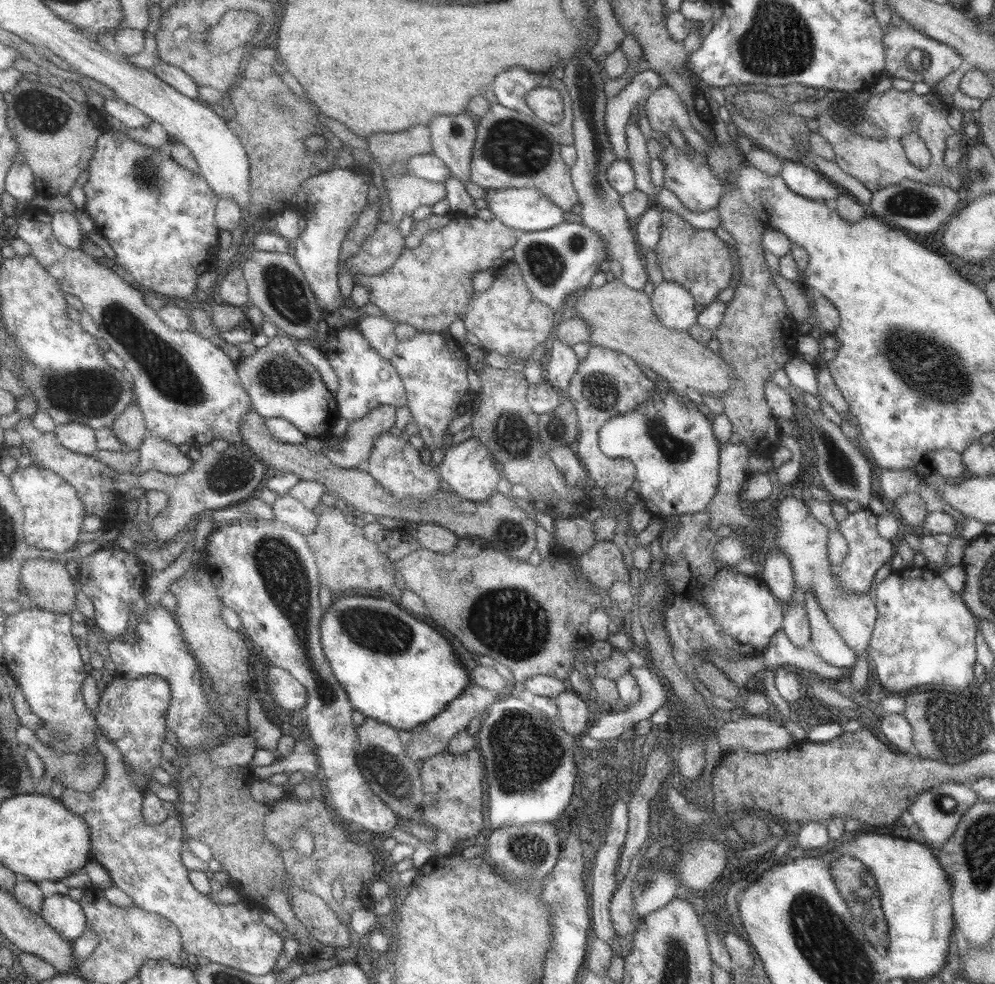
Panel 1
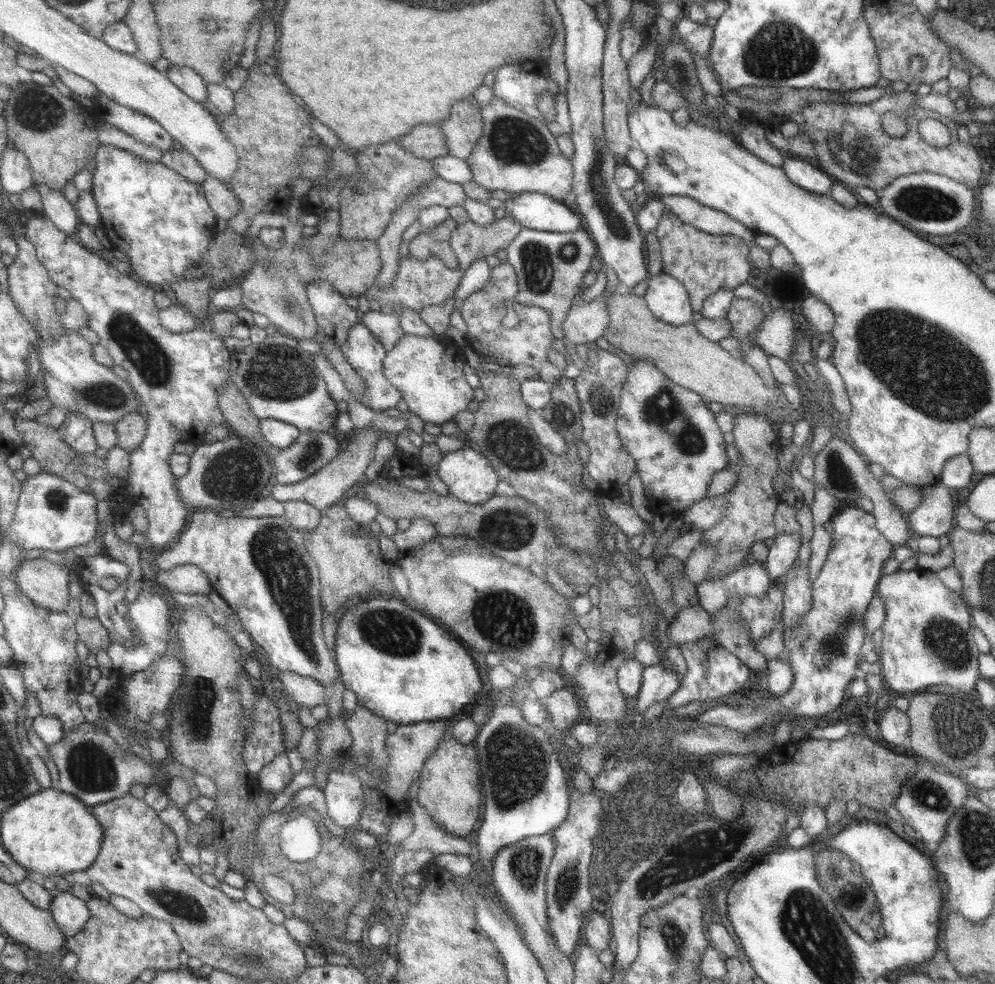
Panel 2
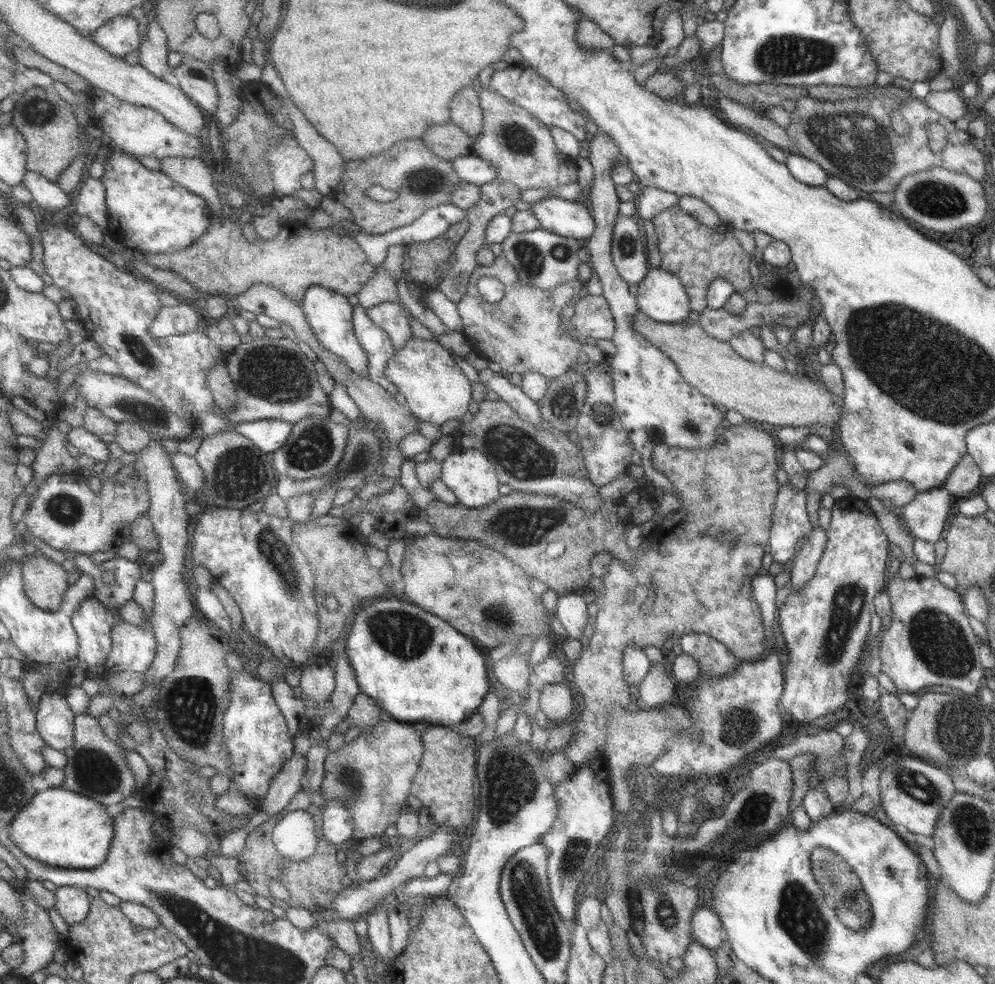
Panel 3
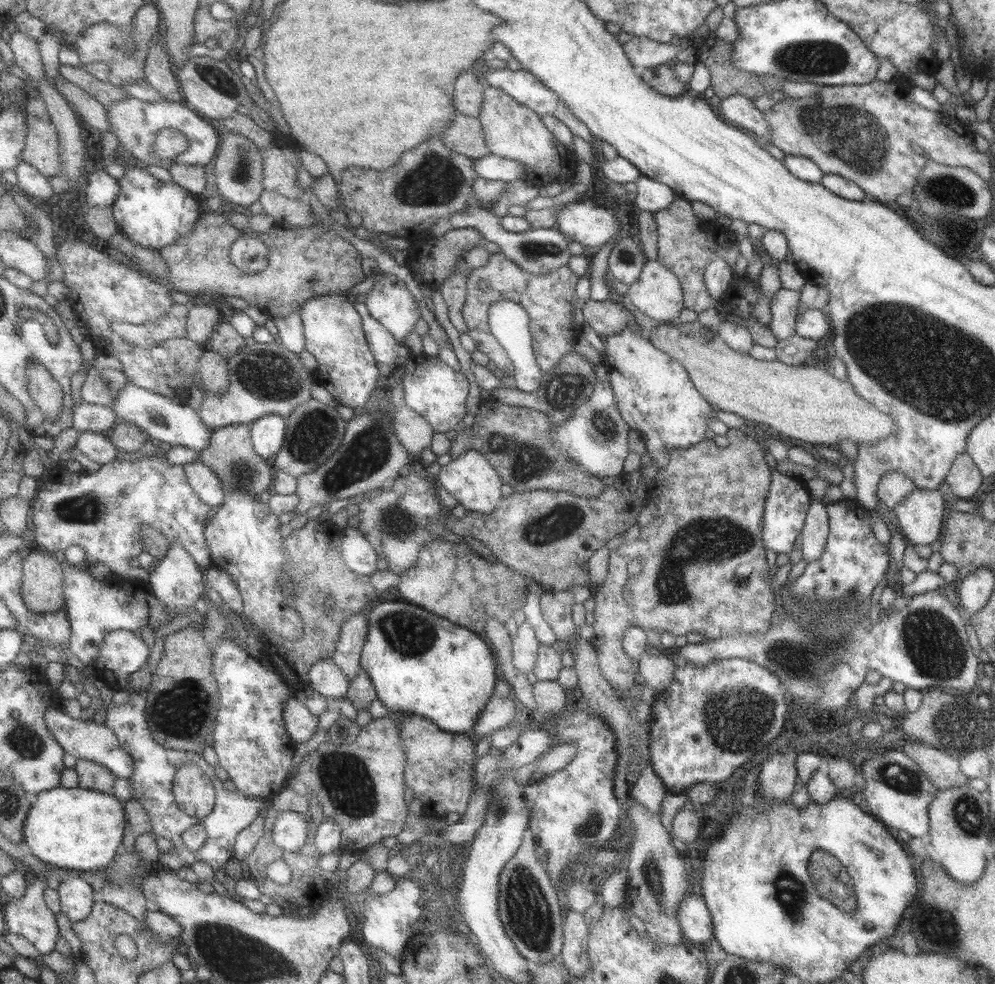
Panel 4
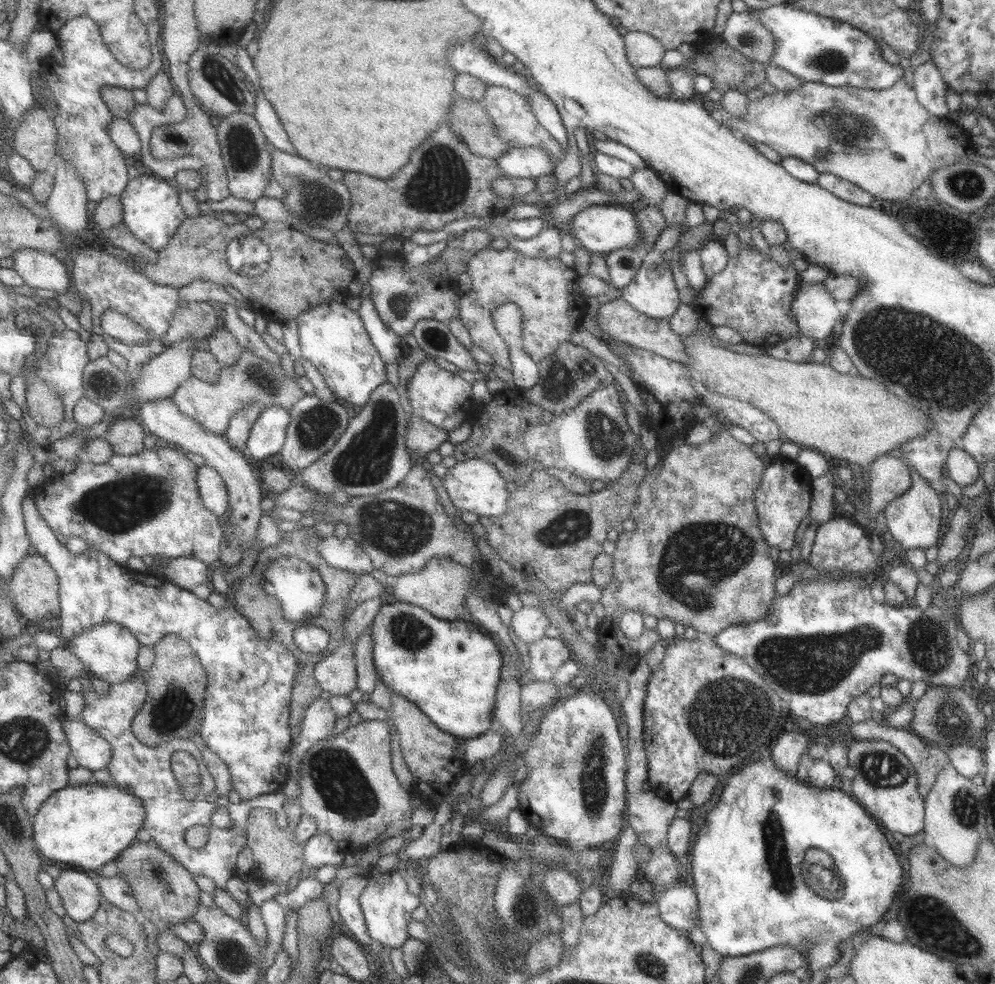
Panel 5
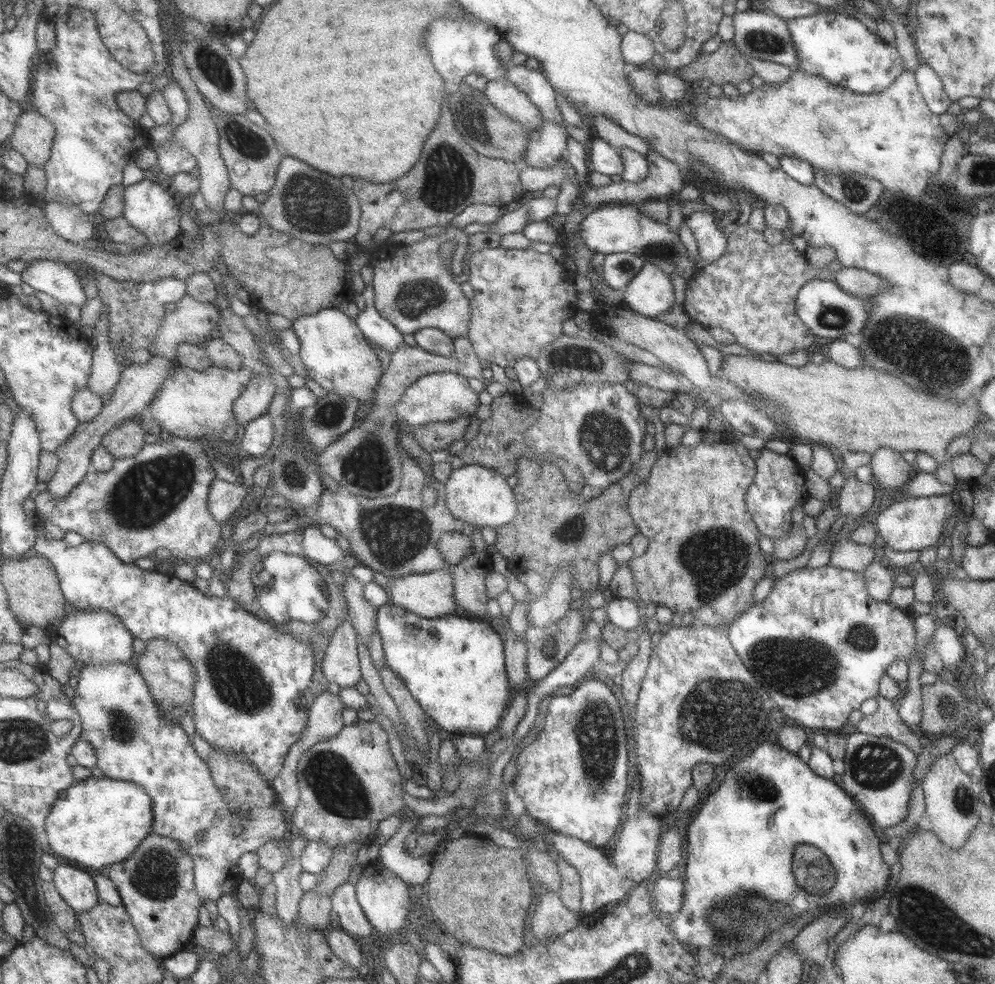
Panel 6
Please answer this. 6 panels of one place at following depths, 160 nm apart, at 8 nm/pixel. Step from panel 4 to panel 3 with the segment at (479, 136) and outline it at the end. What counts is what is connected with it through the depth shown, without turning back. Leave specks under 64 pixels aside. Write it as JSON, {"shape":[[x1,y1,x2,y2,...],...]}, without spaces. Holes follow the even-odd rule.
{"shape":[[453,122,433,125,426,130,421,139,435,154,449,161,463,155,475,154,475,138]]}

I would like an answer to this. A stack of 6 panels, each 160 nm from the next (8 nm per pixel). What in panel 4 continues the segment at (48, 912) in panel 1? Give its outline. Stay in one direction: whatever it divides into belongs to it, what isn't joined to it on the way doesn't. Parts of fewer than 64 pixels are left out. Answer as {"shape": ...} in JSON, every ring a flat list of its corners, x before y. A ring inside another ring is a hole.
{"shape":[[78,876,60,881,57,888,62,902,63,913,73,922,86,920,94,910,94,903,99,895,89,884,89,880]]}

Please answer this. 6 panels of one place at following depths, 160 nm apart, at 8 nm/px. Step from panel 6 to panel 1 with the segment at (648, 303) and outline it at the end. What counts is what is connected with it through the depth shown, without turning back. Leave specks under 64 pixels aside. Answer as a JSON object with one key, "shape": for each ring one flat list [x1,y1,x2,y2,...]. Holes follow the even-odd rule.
{"shape":[[663,280,654,285,650,305,658,321,667,328,687,331,696,324,698,312,693,297,676,282]]}

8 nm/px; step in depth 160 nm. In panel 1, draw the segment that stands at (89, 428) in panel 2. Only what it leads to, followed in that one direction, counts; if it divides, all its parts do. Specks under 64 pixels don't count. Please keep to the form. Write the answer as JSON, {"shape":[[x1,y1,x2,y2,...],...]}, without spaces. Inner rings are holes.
{"shape":[[81,422,57,426,57,437,61,445,76,454,94,456,99,452,97,432]]}

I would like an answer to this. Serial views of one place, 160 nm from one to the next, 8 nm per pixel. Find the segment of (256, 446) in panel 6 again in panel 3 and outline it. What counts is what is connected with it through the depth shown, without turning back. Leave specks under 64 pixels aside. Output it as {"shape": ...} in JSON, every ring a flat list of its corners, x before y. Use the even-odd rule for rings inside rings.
{"shape":[[275,419,230,424,231,429,253,440,253,443,267,454,275,453,287,444,293,426,290,422]]}

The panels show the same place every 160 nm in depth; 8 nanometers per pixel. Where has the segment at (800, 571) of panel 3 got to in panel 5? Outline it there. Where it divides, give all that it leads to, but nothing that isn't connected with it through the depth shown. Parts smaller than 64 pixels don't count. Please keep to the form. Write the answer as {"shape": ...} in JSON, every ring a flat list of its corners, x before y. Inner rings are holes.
{"shape":[[832,466,823,477,811,480,811,503,808,514,809,525,814,524,818,527,834,515,834,500,832,498,833,481,835,481,835,468]]}

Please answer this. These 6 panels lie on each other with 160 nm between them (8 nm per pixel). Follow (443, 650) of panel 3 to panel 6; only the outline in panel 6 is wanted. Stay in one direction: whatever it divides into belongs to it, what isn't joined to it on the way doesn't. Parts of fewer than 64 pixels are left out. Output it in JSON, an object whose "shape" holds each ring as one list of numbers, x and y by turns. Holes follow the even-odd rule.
{"shape":[[387,603,378,609,378,632,388,665,406,682,431,720,457,735,492,734,502,724,503,710,509,708,511,687,506,669,506,643,489,619,447,615,425,618,402,606]]}

